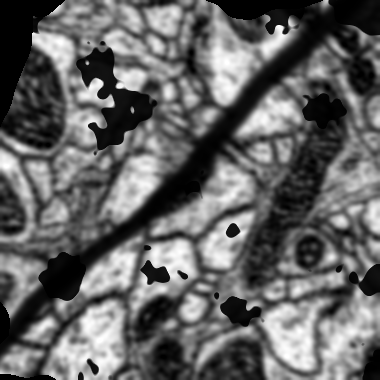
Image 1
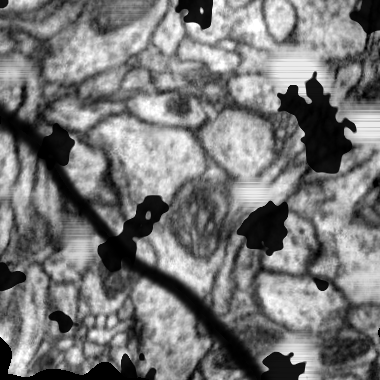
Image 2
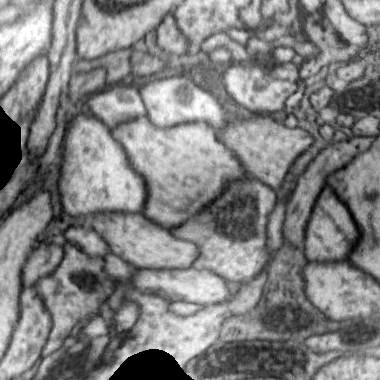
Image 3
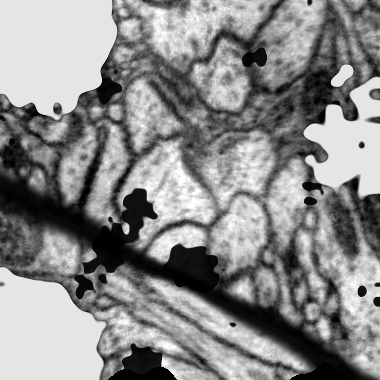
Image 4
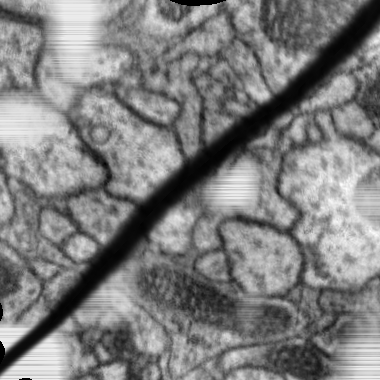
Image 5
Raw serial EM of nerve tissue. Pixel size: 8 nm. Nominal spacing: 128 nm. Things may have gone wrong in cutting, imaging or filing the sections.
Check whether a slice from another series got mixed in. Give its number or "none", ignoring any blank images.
none

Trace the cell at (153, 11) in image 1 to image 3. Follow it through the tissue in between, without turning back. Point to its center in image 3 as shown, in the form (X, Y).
(333, 157)

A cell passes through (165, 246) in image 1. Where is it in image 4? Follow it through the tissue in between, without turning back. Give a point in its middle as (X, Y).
(238, 238)

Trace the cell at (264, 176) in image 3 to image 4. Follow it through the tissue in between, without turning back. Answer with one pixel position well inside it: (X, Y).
(147, 116)

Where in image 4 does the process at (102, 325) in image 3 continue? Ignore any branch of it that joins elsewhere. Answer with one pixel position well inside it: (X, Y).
(325, 324)

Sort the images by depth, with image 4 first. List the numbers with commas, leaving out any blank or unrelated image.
4, 3, 2, 5, 1

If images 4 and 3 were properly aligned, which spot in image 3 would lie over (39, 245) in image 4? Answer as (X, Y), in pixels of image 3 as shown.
(109, 8)

